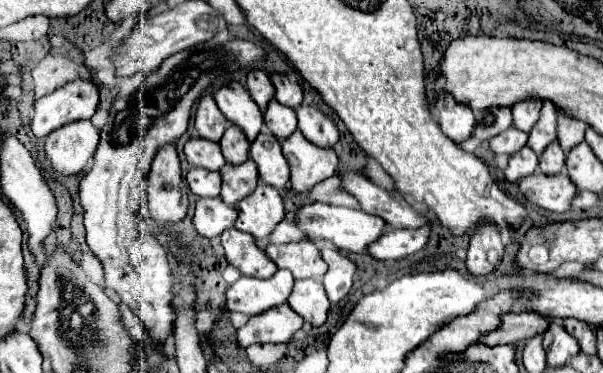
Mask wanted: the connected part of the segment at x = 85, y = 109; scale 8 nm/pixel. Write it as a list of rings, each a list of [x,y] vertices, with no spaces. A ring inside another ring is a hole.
[[[74,80],[62,88],[46,94],[34,104],[36,116],[32,118],[32,134],[42,142],[56,128],[92,118],[98,106],[98,86],[92,80]]]

